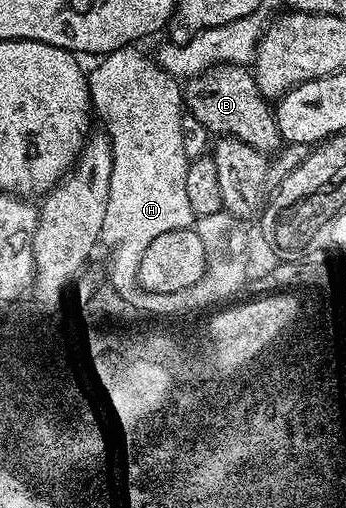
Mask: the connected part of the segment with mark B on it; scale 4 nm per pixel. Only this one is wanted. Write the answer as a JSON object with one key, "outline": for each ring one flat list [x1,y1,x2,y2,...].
{"outline":[[215,66,189,79,184,86,184,106,189,117,200,120,211,135,235,138,267,156,277,155,284,145,275,111,246,66]]}

